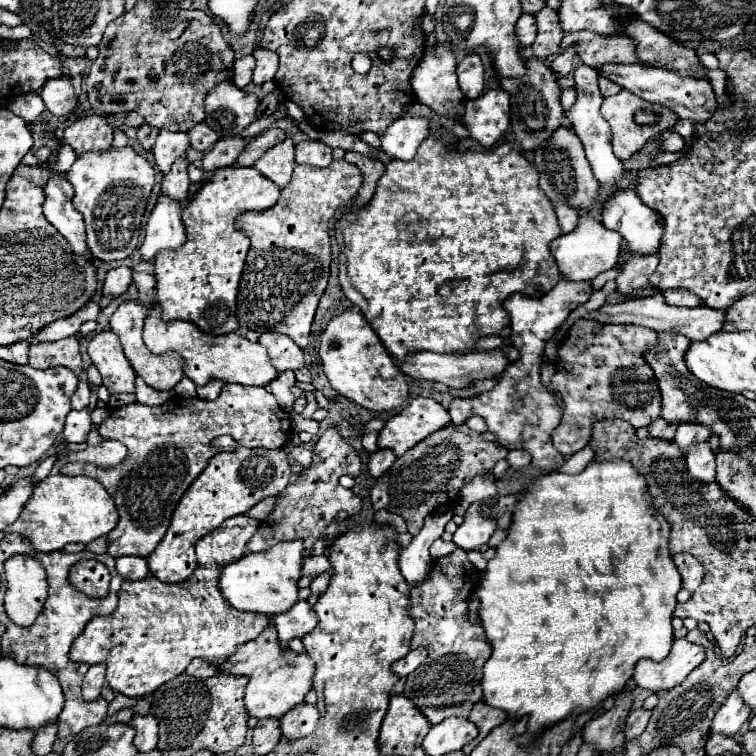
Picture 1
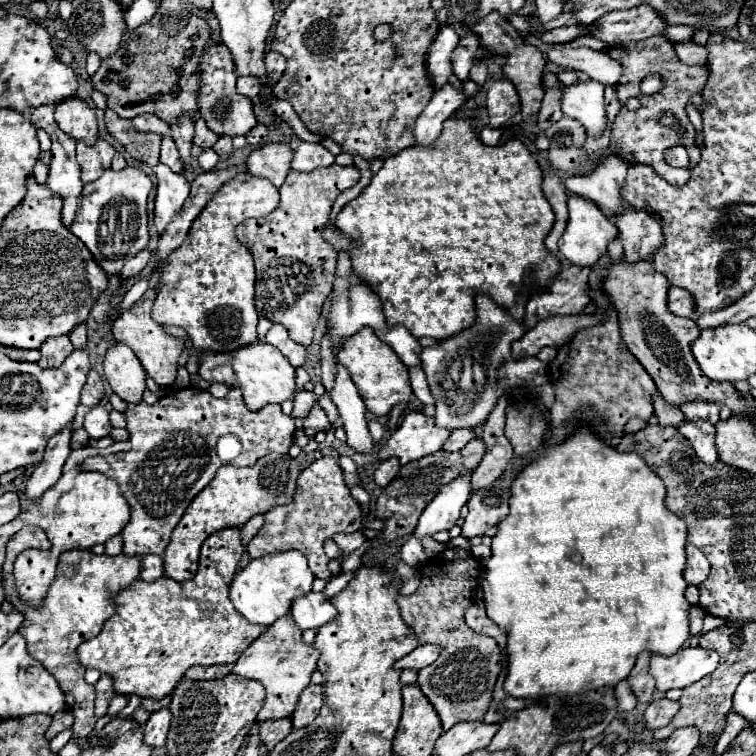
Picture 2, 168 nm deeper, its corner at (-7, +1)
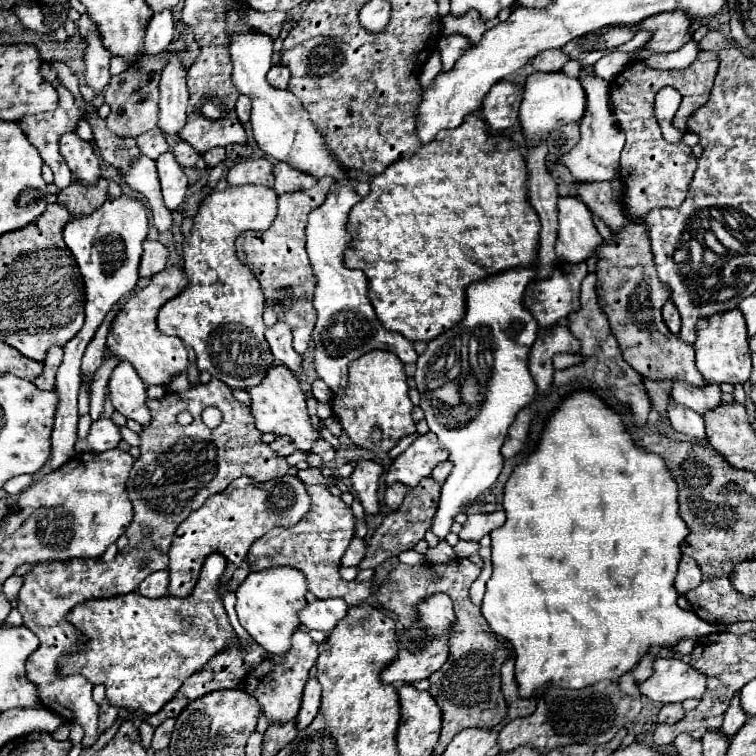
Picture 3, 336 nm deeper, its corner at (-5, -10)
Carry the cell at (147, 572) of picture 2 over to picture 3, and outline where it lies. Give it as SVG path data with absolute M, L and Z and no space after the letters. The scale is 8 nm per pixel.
M168 569L150 573L150 575L140 583L138 593L142 593L144 597L150 597L150 599L168 595Z

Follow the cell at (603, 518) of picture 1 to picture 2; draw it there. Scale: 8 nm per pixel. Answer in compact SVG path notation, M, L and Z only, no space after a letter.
M580 426L568 440L562 444L548 448L536 460L532 460L512 482L510 488L510 514L498 524L498 532L492 538L492 556L486 562L486 572L482 576L484 604L486 614L500 628L508 632L508 676L504 682L504 690L516 698L532 698L540 700L550 694L578 694L592 688L616 686L624 680L634 668L636 656L644 650L654 654L670 656L682 648L686 638L690 636L690 608L692 604L684 598L686 582L682 578L682 570L686 566L686 524L672 510L666 508L666 486L660 476L644 462L636 452L620 454L616 448L606 444L596 432L588 426Z

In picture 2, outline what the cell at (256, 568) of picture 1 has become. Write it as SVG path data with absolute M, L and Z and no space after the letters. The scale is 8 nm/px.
M280 552L280 554L268 554L258 560L250 560L250 564L238 572L230 584L230 598L236 606L236 610L252 624L260 626L272 626L278 618L286 616L290 612L292 600L298 596L304 596L312 590L314 576L308 568L306 556L300 552Z

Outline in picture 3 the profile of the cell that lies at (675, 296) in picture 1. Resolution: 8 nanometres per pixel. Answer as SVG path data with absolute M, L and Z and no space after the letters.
M666 301L666 303L664 303L662 315L664 315L664 321L666 321L668 329L670 329L674 335L678 335L678 331L680 331L680 313L678 313L678 309L674 307L672 301Z

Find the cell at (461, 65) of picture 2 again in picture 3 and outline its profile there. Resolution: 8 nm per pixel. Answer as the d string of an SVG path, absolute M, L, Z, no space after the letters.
M452 35L452 37L442 37L438 41L438 51L440 51L440 57L442 57L442 67L444 71L450 71L454 67L454 63L464 55L464 51L470 47L470 41L466 37L458 37L458 35Z

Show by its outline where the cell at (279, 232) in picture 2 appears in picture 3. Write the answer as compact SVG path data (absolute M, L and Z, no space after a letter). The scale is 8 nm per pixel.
M322 177L318 183L308 191L296 191L296 193L284 193L278 197L278 215L268 231L256 233L248 231L238 235L236 239L236 253L238 259L254 271L256 279L260 281L262 293L266 297L266 307L270 307L278 321L288 323L292 327L294 335L294 351L304 355L310 343L310 335L314 329L314 305L310 303L314 295L314 273L304 249L304 229L308 221L308 213L322 205L326 195L330 193L330 187L336 181L332 177Z

